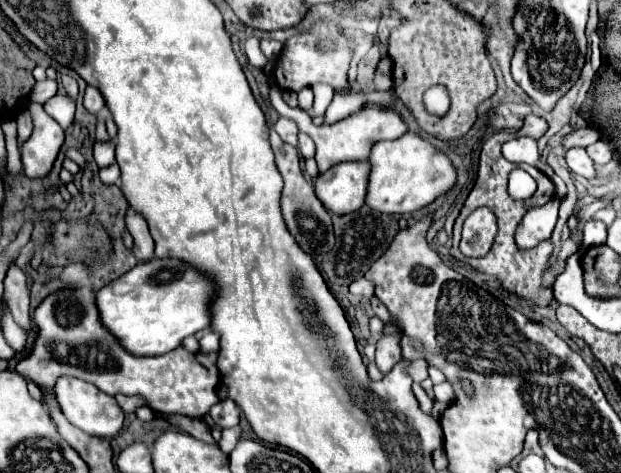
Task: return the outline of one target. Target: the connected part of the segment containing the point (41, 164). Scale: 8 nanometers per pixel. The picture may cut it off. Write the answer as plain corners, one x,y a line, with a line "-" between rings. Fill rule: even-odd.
30,102
27,110
33,117
33,133
19,145
23,171
27,177
45,177
61,149
63,129
45,113
43,105

